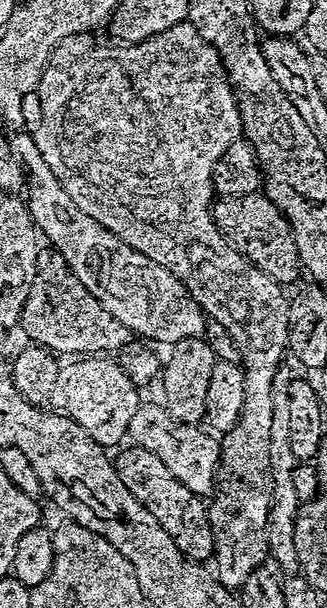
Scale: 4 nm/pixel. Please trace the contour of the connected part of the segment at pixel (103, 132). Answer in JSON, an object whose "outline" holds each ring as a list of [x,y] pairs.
{"outline":[[[183,22],[164,30],[155,36],[149,36],[146,40],[136,41],[135,44],[125,42],[115,46],[110,44],[97,44],[90,37],[89,31],[76,32],[72,36],[64,37],[55,43],[50,49],[50,55],[43,66],[39,76],[38,84],[33,91],[26,93],[22,97],[22,119],[24,132],[31,136],[36,147],[40,150],[44,161],[51,167],[52,174],[62,184],[62,189],[68,192],[72,202],[84,212],[89,218],[94,218],[105,230],[110,231],[118,239],[122,239],[132,250],[139,251],[144,257],[158,263],[166,271],[170,271],[185,289],[187,295],[194,300],[203,313],[212,321],[215,320],[223,328],[225,335],[233,340],[240,349],[240,364],[243,373],[244,394],[242,398],[242,408],[237,420],[229,431],[221,437],[221,456],[218,460],[216,471],[216,491],[208,504],[208,519],[210,521],[210,535],[214,538],[214,551],[212,561],[218,567],[216,579],[219,584],[231,590],[241,589],[245,580],[250,577],[250,573],[255,571],[258,556],[254,553],[254,547],[259,546],[266,530],[266,518],[269,514],[270,501],[268,497],[268,478],[266,482],[266,455],[272,452],[271,439],[276,424],[276,416],[272,414],[270,404],[270,380],[274,374],[276,364],[282,354],[288,348],[288,300],[282,292],[283,285],[272,279],[268,274],[264,274],[254,264],[248,263],[245,256],[235,252],[230,246],[229,240],[222,235],[212,219],[212,201],[216,193],[211,184],[211,171],[215,162],[222,152],[228,150],[234,142],[242,136],[242,111],[238,109],[236,93],[226,78],[226,69],[222,67],[222,60],[218,56],[218,51],[211,46],[207,40],[195,30],[188,22]]]}

